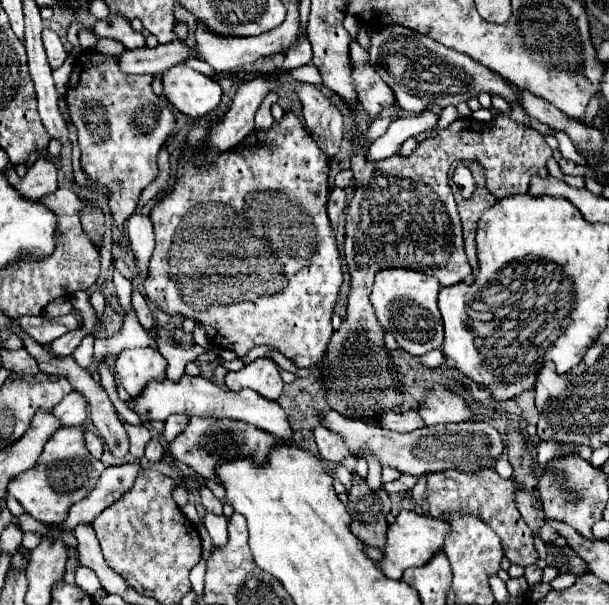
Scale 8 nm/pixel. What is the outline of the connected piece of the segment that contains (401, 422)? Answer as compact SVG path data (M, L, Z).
M389 411L381 415L379 425L389 431L413 431L421 427L421 415L417 411L401 411L401 413Z

